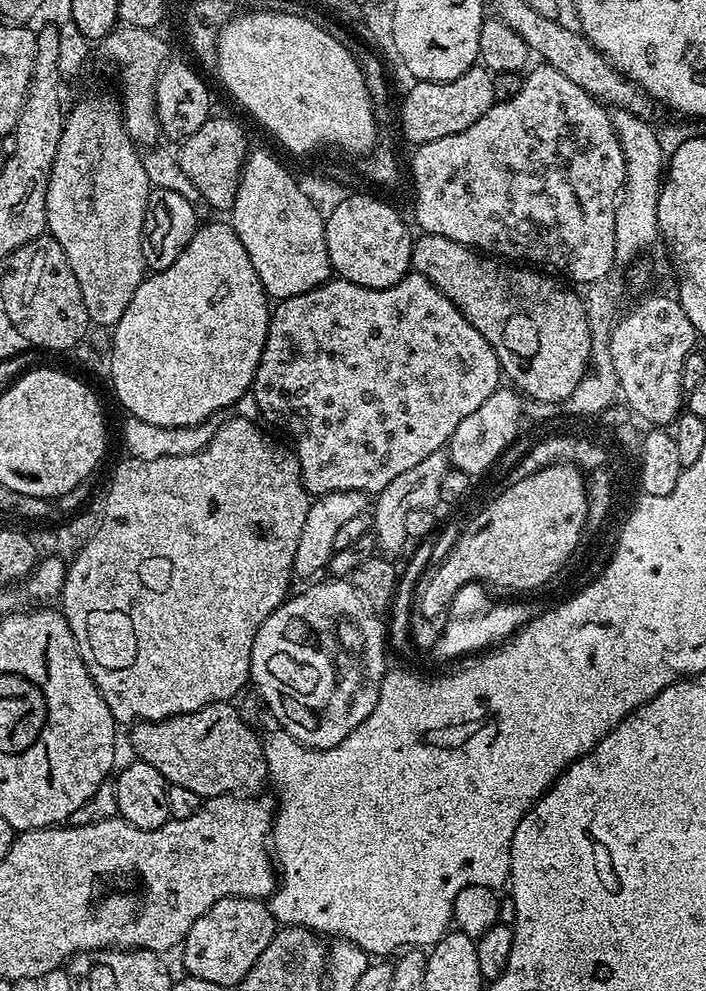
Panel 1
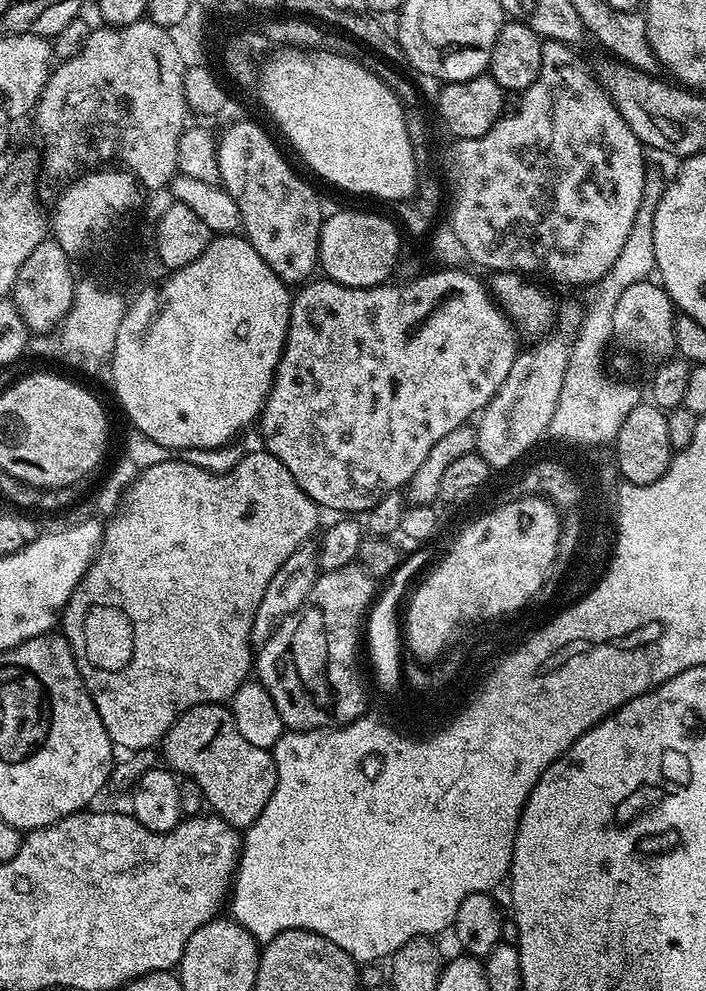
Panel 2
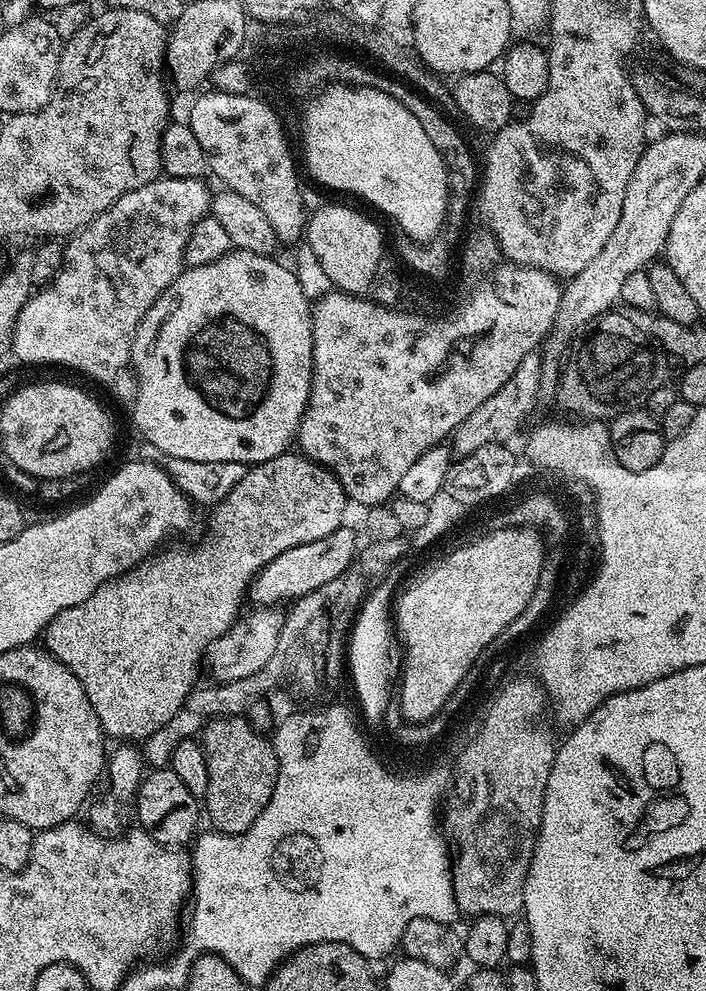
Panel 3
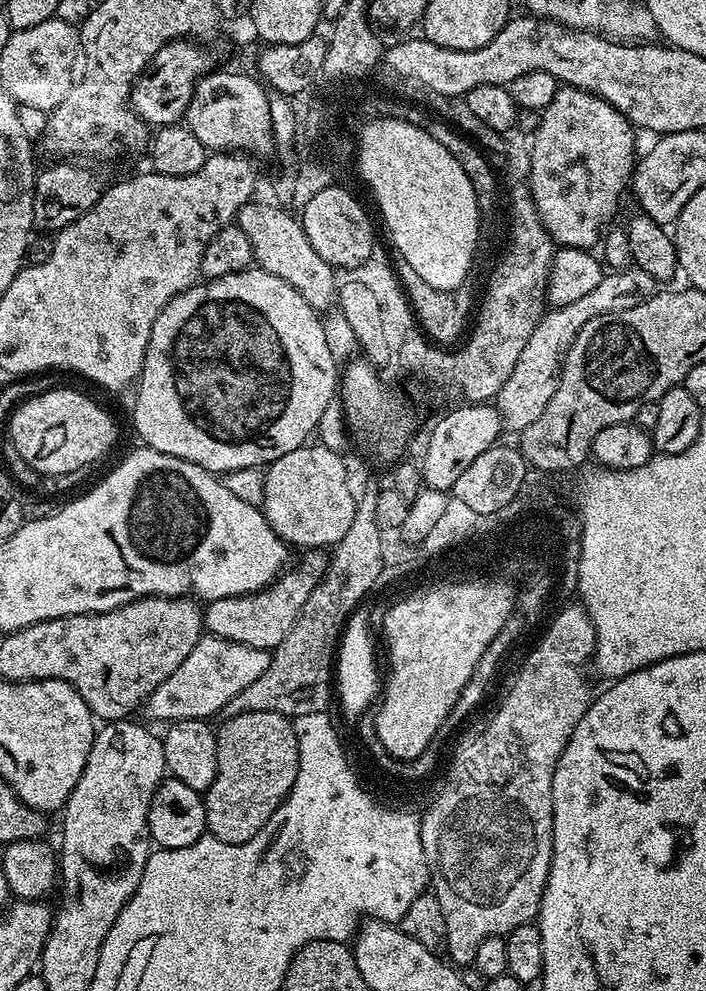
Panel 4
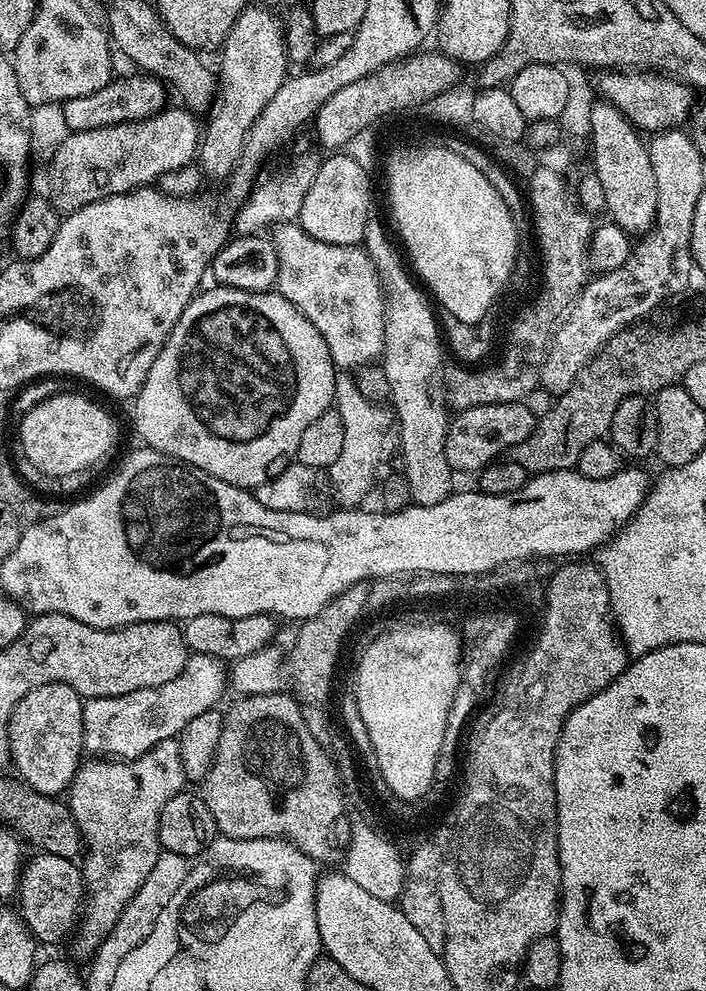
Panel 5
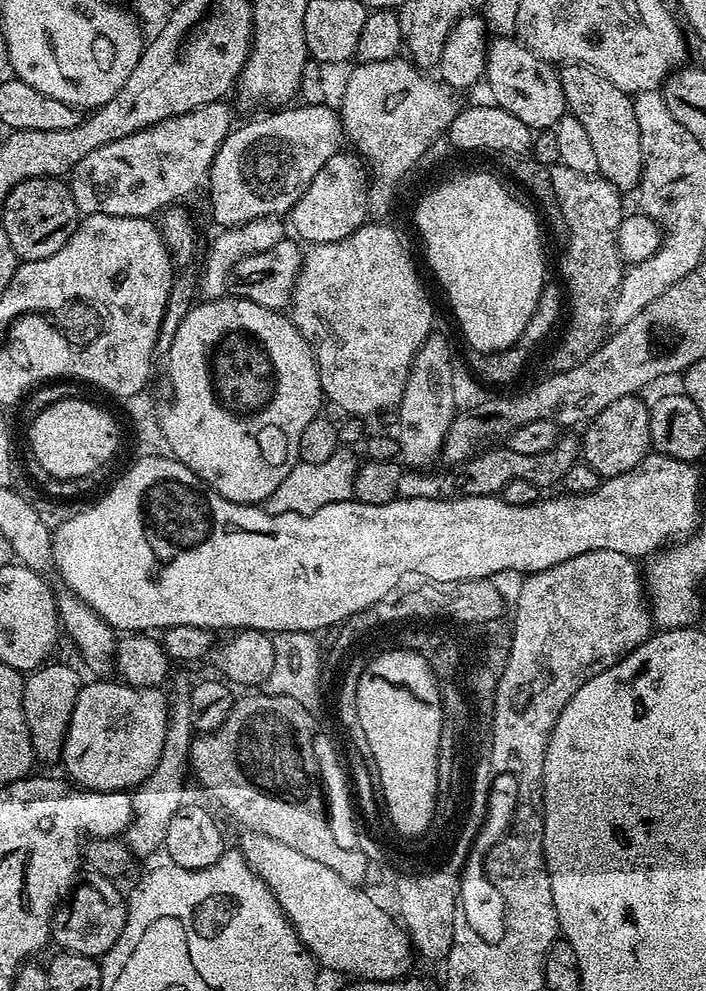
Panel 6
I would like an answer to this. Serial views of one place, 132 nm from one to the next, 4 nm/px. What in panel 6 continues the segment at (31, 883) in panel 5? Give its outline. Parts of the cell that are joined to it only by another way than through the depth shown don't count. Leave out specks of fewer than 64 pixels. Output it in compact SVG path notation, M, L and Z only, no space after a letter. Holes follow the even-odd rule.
M93 875L91 877L92 884L77 883L73 887L70 895L67 897L66 905L68 909L57 911L52 922L51 939L57 944L57 949L65 952L77 952L79 956L90 956L93 958L103 958L110 950L110 946L114 946L114 942L118 942L118 934L122 934L122 930L126 926L126 914L128 913L128 901L123 891L119 892L117 881L107 880L105 876Z

